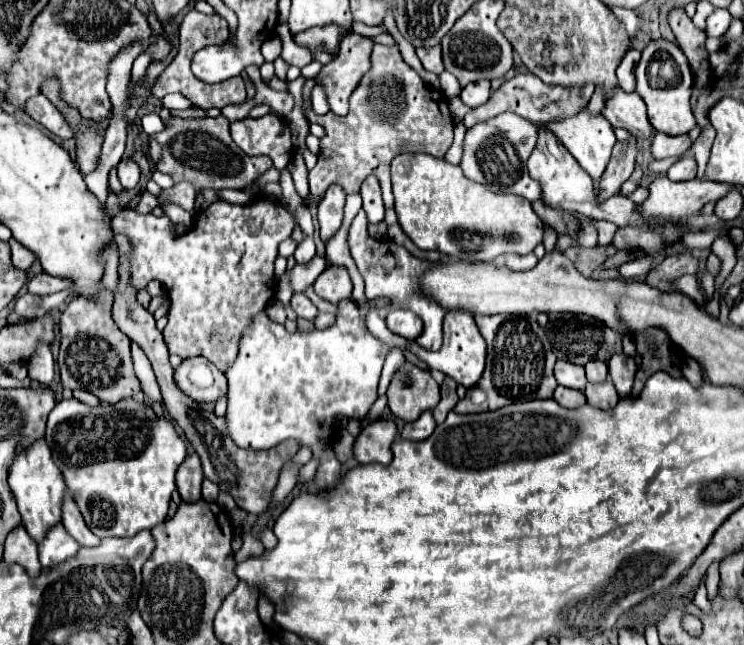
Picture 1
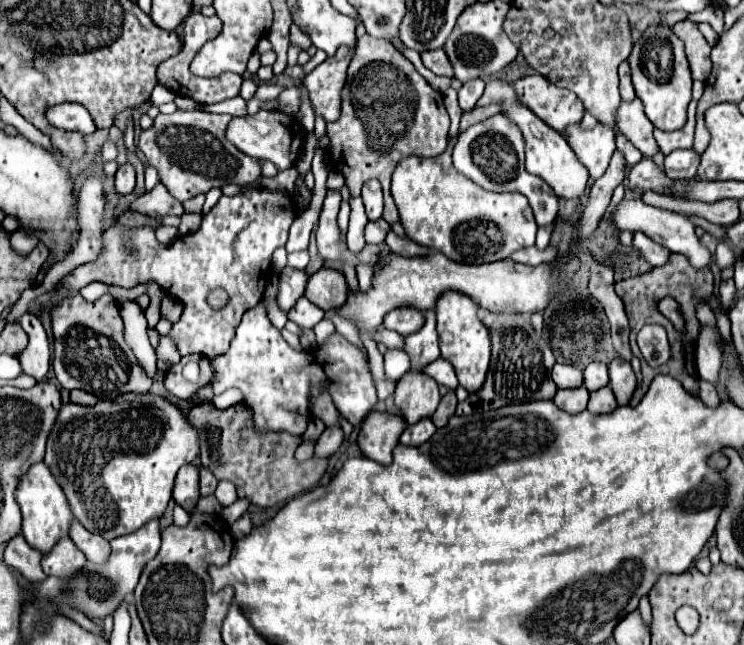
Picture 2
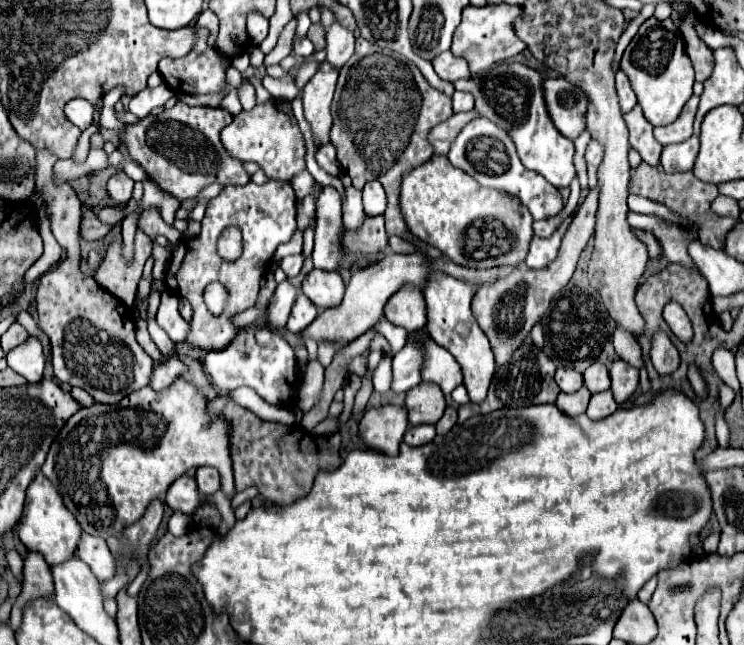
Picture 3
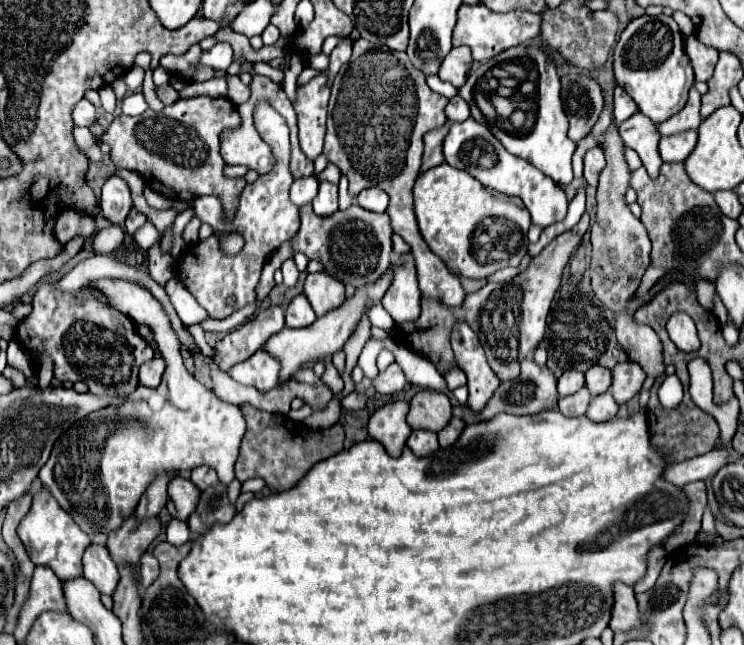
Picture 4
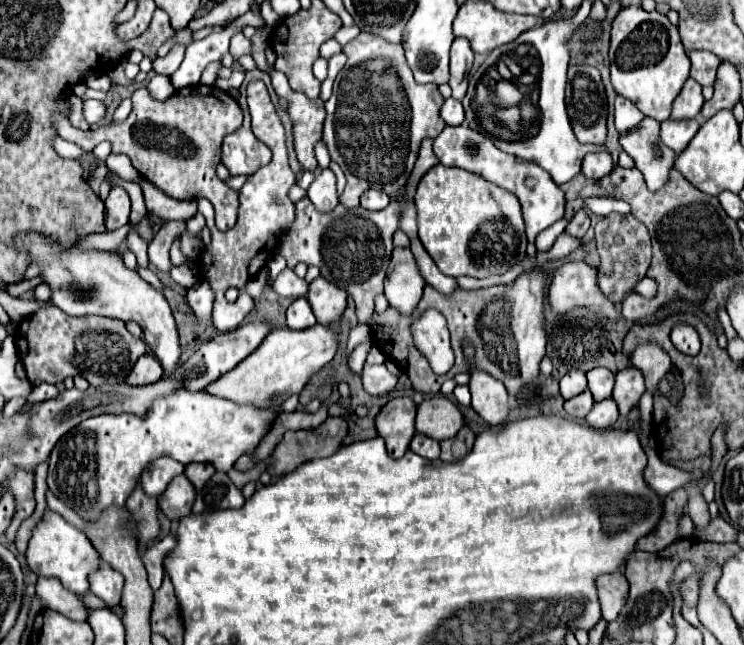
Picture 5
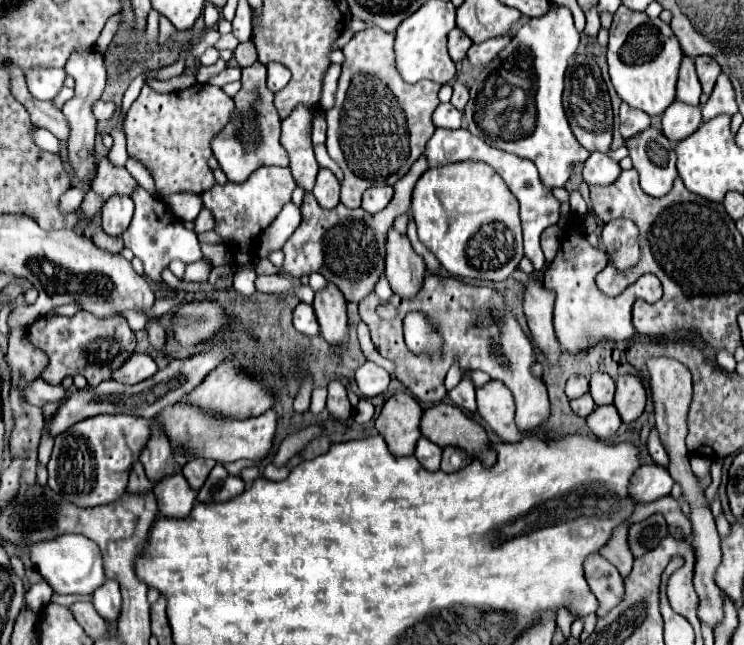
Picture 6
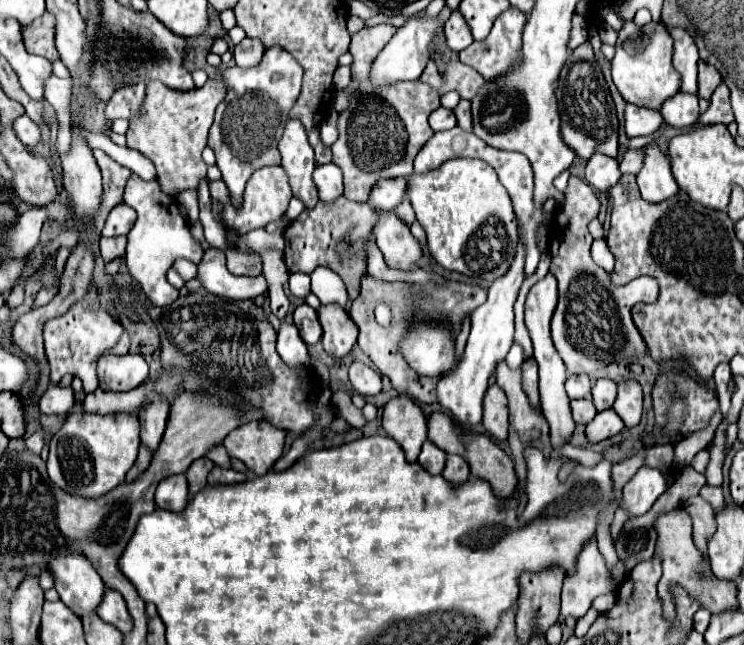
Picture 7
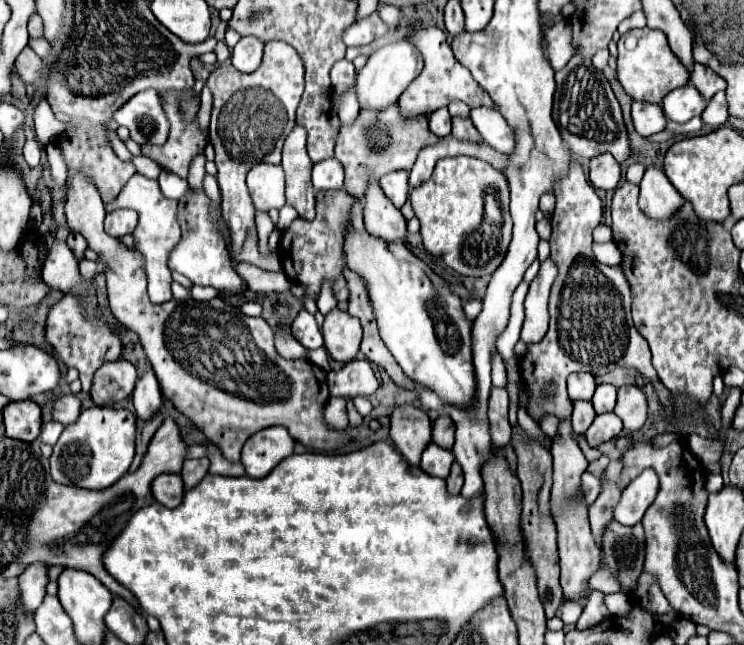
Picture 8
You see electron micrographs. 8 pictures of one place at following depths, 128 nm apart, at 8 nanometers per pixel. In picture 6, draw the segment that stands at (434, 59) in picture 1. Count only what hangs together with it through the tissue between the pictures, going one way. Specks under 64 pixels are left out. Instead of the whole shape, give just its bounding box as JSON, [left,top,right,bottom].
[448,28,472,112]

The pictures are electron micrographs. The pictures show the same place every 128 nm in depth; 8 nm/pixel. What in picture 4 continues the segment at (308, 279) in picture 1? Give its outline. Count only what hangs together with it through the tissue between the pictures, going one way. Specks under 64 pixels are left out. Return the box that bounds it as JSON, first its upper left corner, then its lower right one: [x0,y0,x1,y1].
[212,306,284,372]

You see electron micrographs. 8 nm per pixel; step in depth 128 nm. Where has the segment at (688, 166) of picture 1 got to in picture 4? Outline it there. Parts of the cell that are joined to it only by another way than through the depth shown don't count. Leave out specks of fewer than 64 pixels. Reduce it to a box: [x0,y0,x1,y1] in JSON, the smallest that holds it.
[660,132,698,162]

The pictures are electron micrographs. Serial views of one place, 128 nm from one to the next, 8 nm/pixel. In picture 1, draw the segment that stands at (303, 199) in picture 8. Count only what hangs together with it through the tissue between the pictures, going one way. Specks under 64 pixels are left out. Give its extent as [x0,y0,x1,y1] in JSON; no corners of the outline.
[314,32,374,116]

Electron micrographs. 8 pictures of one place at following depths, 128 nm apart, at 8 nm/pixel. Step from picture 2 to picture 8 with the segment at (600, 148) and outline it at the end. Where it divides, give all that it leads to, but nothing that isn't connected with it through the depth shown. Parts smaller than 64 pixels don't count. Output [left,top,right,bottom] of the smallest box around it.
[590,154,622,190]

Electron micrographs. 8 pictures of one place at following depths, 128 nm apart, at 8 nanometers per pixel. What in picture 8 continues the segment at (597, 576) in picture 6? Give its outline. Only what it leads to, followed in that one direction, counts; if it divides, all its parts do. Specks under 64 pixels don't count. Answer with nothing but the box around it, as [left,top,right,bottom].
[552,420,600,600]

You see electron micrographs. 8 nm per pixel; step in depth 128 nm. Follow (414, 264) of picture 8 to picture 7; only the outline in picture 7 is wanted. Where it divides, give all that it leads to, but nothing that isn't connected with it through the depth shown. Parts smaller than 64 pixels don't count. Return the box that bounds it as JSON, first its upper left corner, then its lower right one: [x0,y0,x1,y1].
[400,324,458,378]

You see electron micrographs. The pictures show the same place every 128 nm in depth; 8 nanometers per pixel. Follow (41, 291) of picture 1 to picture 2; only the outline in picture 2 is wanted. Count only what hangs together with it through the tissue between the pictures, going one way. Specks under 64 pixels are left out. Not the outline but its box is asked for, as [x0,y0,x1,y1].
[60,186,296,358]

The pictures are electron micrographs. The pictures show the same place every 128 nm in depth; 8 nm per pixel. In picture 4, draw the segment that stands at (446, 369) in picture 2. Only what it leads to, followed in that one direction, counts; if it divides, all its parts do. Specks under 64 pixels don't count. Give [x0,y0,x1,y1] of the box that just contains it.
[444,368,466,390]

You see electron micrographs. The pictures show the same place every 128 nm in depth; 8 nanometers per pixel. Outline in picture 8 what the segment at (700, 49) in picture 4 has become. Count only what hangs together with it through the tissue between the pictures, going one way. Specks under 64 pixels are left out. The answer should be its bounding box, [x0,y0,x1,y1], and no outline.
[690,64,726,100]

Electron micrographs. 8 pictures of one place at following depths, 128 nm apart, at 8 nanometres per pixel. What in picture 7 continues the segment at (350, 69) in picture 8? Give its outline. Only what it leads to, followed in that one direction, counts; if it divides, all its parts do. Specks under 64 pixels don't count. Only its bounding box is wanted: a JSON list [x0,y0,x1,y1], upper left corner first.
[334,66,352,88]

